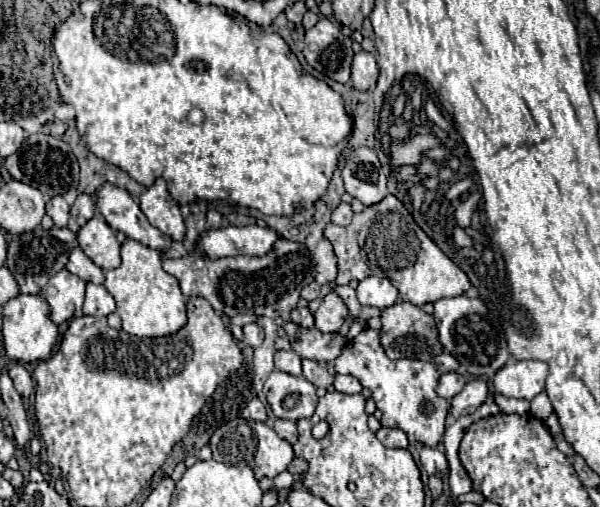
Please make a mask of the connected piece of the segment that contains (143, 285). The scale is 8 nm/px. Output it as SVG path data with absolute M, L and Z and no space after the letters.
M126 239L122 243L122 265L106 271L104 287L116 301L116 315L122 319L122 329L130 335L164 337L186 325L186 297L178 287L178 279L162 269L162 259L156 249Z

